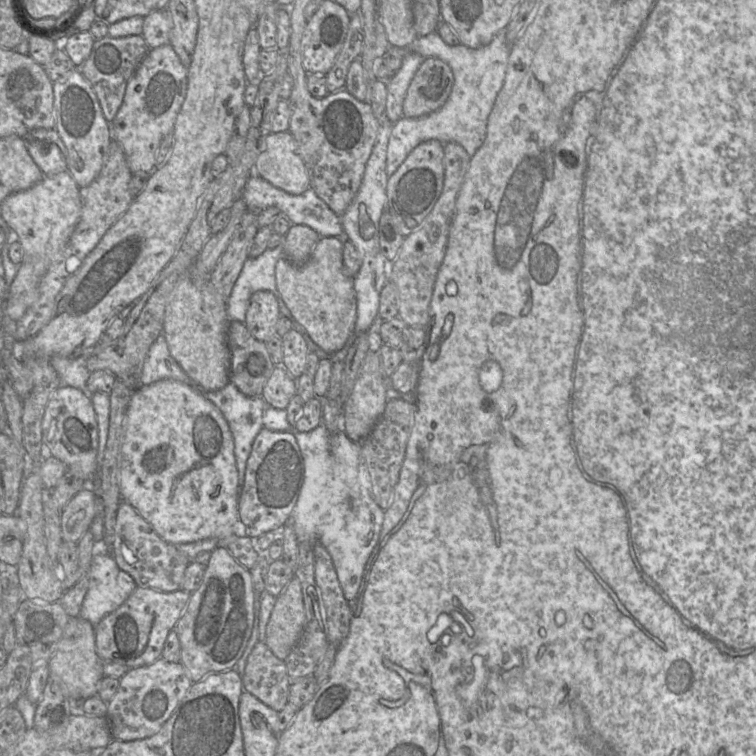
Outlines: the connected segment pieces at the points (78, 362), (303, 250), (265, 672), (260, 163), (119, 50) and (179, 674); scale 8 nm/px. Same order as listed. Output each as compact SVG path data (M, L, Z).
M86 354L77 358L53 356L50 363L60 378L61 386L71 386L89 394L87 380L91 372L86 366Z
M294 224L285 237L284 257L295 265L304 264L319 239L318 233L309 226Z
M258 642L248 657L242 677L244 691L279 712L288 703L292 680L286 664L263 642Z
M289 131L271 133L265 149L258 156L255 174L291 195L301 195L310 188L305 164Z
M142 35L119 38L106 36L95 40L91 53L81 65L80 71L96 93L103 115L108 123L111 123L115 118L122 105L127 84L149 50L150 48Z
M162 657L151 665L129 669L119 681L119 690L107 704L106 718L113 739L120 741L139 740L156 734L193 684L180 662L168 662Z

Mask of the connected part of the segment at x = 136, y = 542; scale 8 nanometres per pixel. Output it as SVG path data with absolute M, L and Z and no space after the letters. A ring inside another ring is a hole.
M122 501L117 513L112 557L118 567L128 573L137 587L148 587L161 592L182 589L185 569L192 562L176 545L167 543L128 502Z

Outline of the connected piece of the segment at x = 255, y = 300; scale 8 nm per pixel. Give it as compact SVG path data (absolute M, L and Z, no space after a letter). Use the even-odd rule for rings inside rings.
M259 290L252 294L245 325L255 339L267 342L275 336L280 317L279 305L273 293Z

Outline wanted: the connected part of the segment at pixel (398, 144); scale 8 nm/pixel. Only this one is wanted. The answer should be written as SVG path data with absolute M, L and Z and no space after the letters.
M505 29L500 31L488 45L477 49L463 44L448 45L437 31L418 37L408 48L390 45L386 55L404 57L407 52L415 52L423 58L441 59L451 68L454 82L447 101L440 109L416 118L402 116L393 124L386 156L388 177L398 169L418 144L430 139L442 143L456 142L470 157L475 154L485 140L488 116L504 83L510 49L511 45L505 37Z

